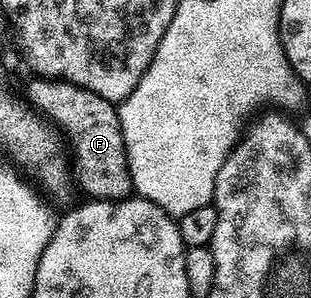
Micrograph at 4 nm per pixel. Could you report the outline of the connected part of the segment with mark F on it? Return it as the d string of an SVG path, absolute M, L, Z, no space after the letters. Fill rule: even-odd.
M33 78L27 96L35 108L63 131L71 147L76 185L78 182L89 200L127 200L134 195L118 105L99 98L99 94L91 94L91 90L44 78Z

